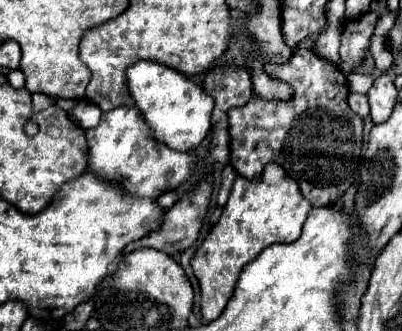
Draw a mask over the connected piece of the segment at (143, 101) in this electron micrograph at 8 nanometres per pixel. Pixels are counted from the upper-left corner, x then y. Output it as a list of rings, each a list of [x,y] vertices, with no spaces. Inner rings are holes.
[[[137,61],[137,65],[131,65],[131,69],[127,69],[127,85],[137,109],[141,109],[155,137],[171,145],[171,149],[195,149],[211,131],[211,113],[215,109],[215,99],[203,89],[203,85],[191,81],[181,71],[157,61]]]

